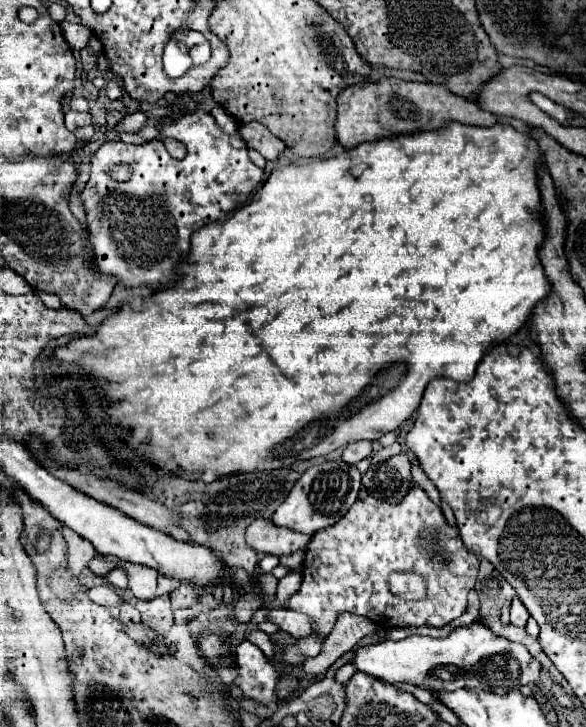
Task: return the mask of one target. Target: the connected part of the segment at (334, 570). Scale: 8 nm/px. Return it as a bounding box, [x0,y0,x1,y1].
[283,486,479,666]

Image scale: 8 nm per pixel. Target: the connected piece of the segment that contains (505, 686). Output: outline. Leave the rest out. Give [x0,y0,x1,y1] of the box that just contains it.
[353,622,541,694]

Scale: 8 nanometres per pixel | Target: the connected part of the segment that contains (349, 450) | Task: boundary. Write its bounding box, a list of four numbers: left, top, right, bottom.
[343,440,373,464]

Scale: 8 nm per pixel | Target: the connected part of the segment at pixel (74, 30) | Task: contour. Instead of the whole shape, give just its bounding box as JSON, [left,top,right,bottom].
[61,22,91,50]

